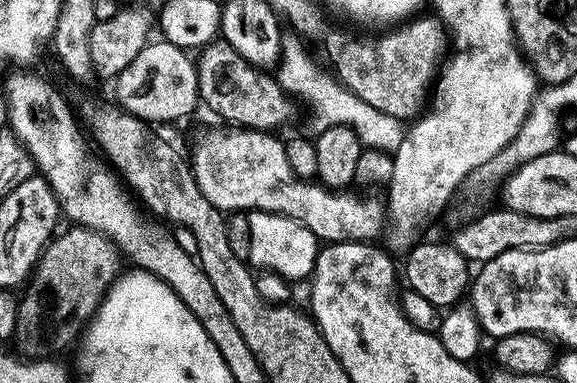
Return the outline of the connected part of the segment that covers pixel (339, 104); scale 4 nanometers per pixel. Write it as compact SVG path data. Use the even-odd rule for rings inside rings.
M287 33L280 38L281 56L277 64L278 71L280 70L279 75L277 74L279 88L296 100L298 100L297 98L304 99L324 119L322 121L324 124L340 123L350 127L355 138L359 140L363 147L372 147L393 153L403 140L405 134L404 120L365 104L353 92L348 91L336 78L333 78L330 74L325 75L311 61L310 57L299 48L299 42L301 42L300 36L295 33Z

